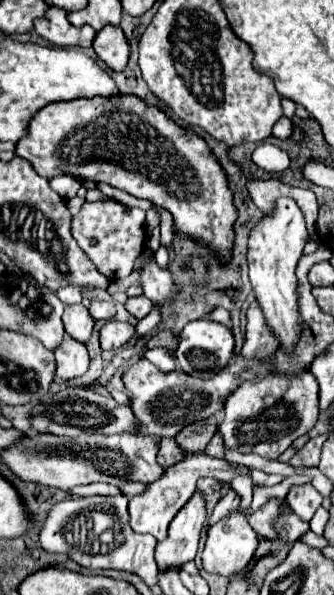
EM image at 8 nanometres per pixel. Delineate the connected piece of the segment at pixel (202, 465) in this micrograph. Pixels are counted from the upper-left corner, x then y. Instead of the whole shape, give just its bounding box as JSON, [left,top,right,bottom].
[129,454,249,540]

